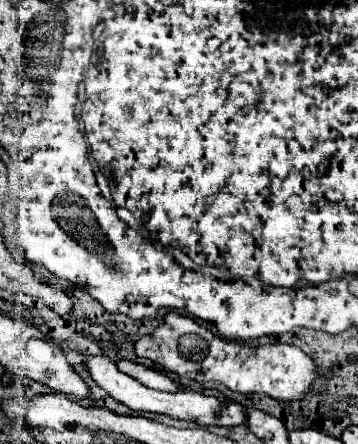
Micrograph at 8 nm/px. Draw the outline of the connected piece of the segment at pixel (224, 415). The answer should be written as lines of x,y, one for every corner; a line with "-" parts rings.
89,357
85,361
91,379
103,389
107,391
113,399
117,399
119,403
127,405
133,411
153,411
153,413
165,413
169,417
175,419
185,419
185,421
195,421
197,425
223,425
223,427
237,427
241,423
245,423
245,407
239,403
221,403
215,397
207,397
203,393
195,393
195,391
179,391
179,393
163,393
163,391
153,391
141,383
137,383
133,377
121,373
117,369
117,365
107,359
107,357

